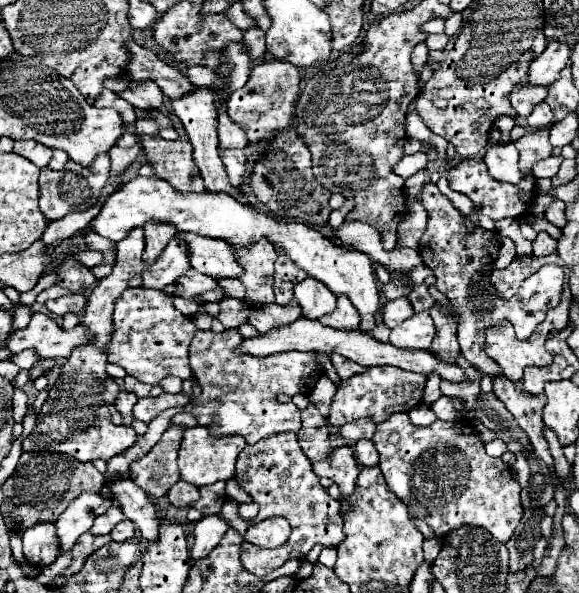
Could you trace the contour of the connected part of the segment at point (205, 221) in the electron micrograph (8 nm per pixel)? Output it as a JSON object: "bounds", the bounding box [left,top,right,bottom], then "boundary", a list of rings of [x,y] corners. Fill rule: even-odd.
{"bounds":[91,176,379,332],"boundary":[[[135,176],[127,180],[115,194],[111,194],[99,216],[93,218],[91,230],[97,232],[103,238],[109,238],[113,242],[119,242],[125,238],[133,228],[143,226],[149,218],[169,222],[177,226],[179,232],[195,232],[211,238],[221,238],[231,244],[251,244],[259,238],[269,238],[277,248],[287,250],[291,260],[307,270],[309,276],[323,282],[333,294],[347,294],[357,312],[361,314],[361,330],[369,332],[375,326],[375,312],[379,308],[379,290],[375,280],[375,270],[367,254],[359,254],[357,250],[347,250],[341,246],[335,246],[329,238],[325,238],[319,230],[301,224],[301,222],[279,222],[271,218],[265,212],[255,210],[253,206],[241,204],[235,198],[229,198],[227,194],[179,194],[171,190],[171,186],[155,176],[143,178]]]}

